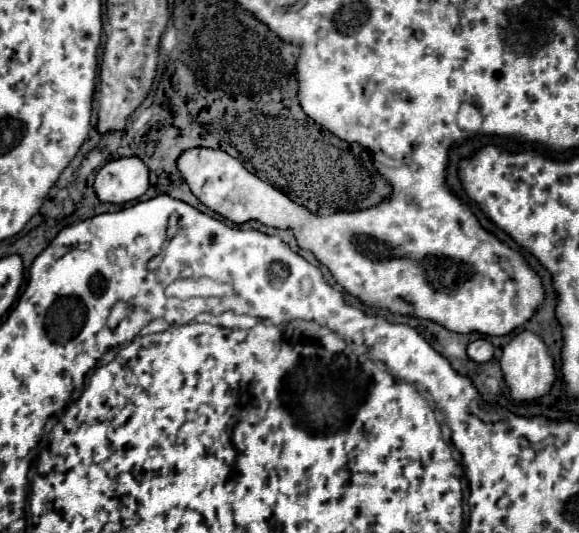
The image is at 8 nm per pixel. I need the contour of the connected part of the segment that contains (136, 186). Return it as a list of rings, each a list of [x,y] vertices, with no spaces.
[[[119,158],[107,162],[95,176],[93,190],[101,202],[125,204],[137,200],[149,188],[149,170],[141,158]]]

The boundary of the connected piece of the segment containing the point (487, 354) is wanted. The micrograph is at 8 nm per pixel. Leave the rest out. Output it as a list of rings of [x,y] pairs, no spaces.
[[[481,338],[481,340],[475,340],[469,344],[467,354],[477,363],[485,363],[493,358],[494,347],[489,340]]]

